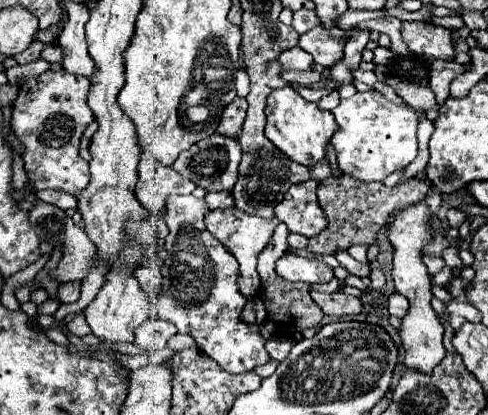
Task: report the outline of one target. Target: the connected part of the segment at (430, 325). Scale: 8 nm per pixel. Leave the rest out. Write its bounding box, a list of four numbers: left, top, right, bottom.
[388,200,446,372]

